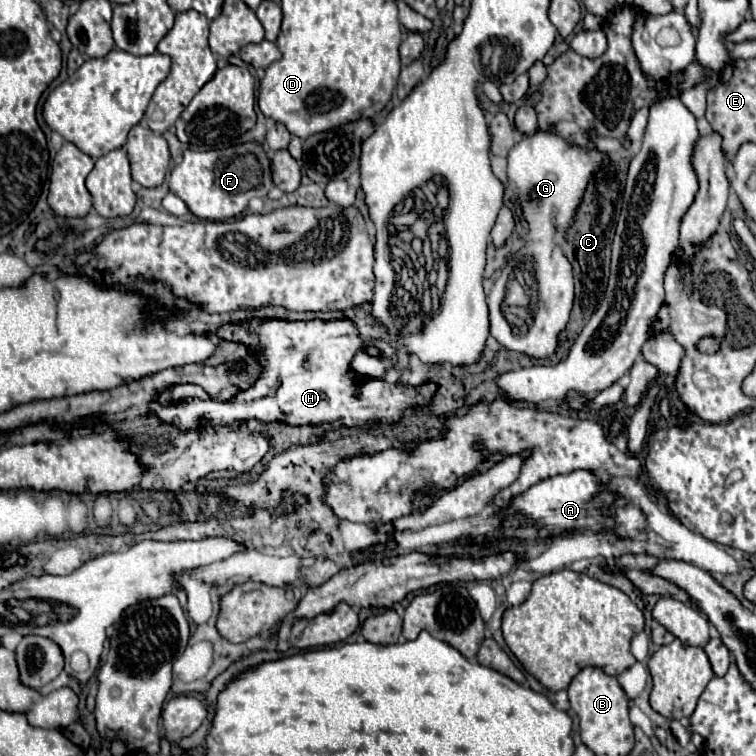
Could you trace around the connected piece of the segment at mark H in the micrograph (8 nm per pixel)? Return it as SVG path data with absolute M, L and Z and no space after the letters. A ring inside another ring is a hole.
M253 319L253 321L245 321L241 325L223 325L217 329L217 335L223 339L231 339L231 341L241 341L245 345L249 345L251 349L259 349L259 359L263 365L263 375L261 379L247 391L241 391L231 403L217 403L213 401L201 387L197 385L175 385L173 389L167 389L165 393L161 393L159 401L151 403L151 409L169 423L175 423L181 429L191 429L197 425L199 417L207 417L209 421L213 421L215 425L229 425L233 421L247 421L247 419L261 419L261 421L287 421L291 425L373 425L377 421L381 423L395 423L401 417L403 409L411 409L415 405L425 407L429 403L429 399L435 393L435 385L425 385L419 389L411 389L411 387L395 387L389 385L387 381L377 381L377 379L365 379L363 383L357 383L359 377L355 373L351 373L349 363L353 359L353 355L359 349L367 349L371 355L379 355L379 351L371 345L367 345L365 341L361 341L355 335L355 327L351 321L347 319L339 319L339 321L265 321L265 319Z

